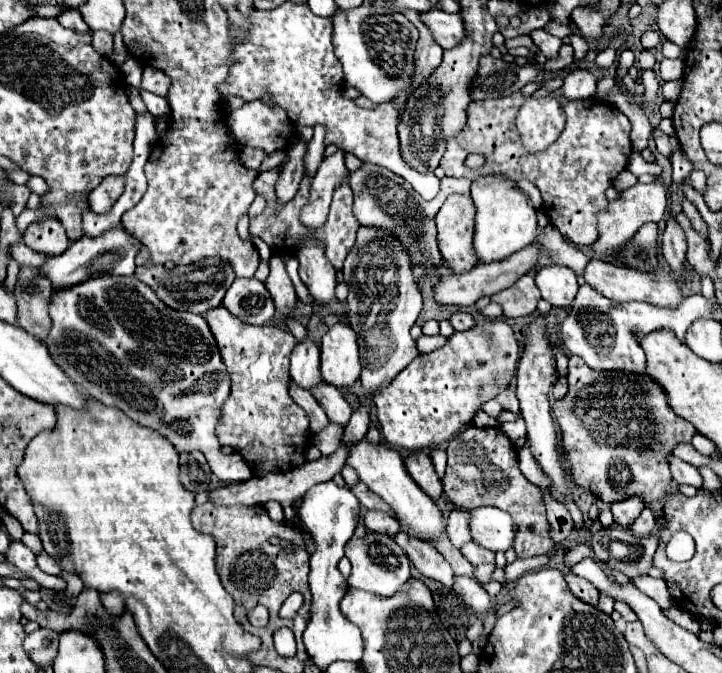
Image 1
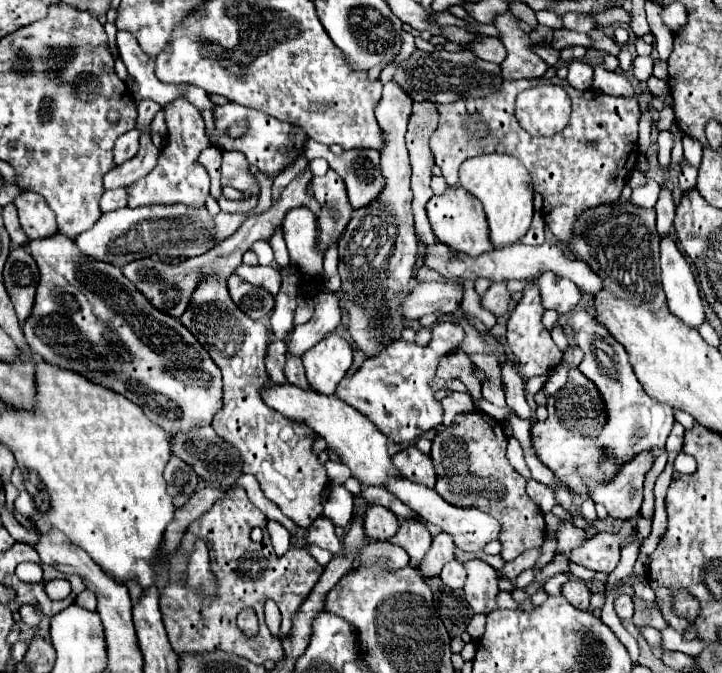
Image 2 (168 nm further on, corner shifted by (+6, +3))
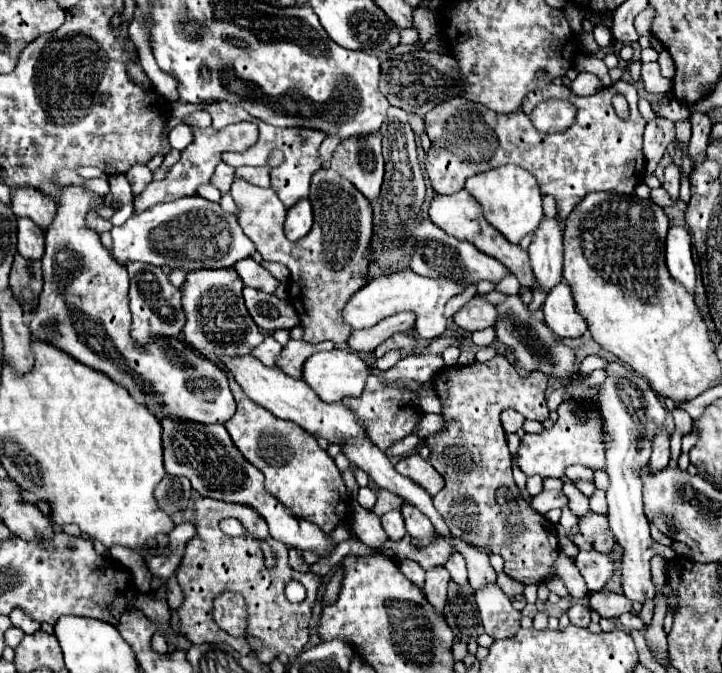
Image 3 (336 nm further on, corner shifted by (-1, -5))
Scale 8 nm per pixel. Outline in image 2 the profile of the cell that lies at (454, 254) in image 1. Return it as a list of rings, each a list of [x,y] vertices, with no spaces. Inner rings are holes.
[[[449,187],[443,195],[433,195],[427,203],[427,217],[431,221],[435,237],[453,251],[465,253],[469,257],[479,257],[487,249],[493,249],[493,245],[489,245],[487,221],[481,203],[463,187]]]

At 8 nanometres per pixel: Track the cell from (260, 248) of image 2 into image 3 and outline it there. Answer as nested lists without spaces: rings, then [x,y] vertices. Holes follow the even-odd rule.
[[[198,195],[158,203],[152,209],[134,213],[124,225],[112,227],[110,233],[114,239],[112,255],[116,261],[142,261],[156,267],[180,267],[184,271],[234,267],[234,263],[256,251],[252,241],[248,241],[240,229],[236,215]]]

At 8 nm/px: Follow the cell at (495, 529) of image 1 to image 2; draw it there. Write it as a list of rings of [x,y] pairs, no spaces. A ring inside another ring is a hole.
[[[405,477],[401,481],[397,481],[397,485],[393,485],[393,489],[389,489],[389,491],[395,493],[397,497],[401,497],[401,501],[405,501],[405,505],[413,507],[415,513],[421,513],[421,517],[425,517],[427,523],[433,523],[439,529],[451,533],[453,539],[457,541],[457,547],[463,551],[481,551],[489,541],[497,539],[501,533],[501,523],[497,519],[493,519],[489,513],[483,513],[477,507],[451,505],[443,497],[439,497],[439,493],[435,493],[435,489],[417,485]]]

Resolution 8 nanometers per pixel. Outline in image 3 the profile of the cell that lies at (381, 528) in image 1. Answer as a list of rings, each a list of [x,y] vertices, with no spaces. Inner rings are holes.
[[[388,511],[384,517],[382,517],[382,527],[384,531],[388,533],[388,537],[392,541],[398,541],[406,535],[406,529],[404,529],[404,519],[402,519],[402,513],[400,511]]]

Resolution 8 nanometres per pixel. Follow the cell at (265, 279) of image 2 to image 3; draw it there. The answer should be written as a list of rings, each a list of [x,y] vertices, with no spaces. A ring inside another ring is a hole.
[[[250,257],[244,259],[244,261],[238,261],[234,265],[234,269],[238,271],[244,285],[248,285],[248,287],[256,287],[256,289],[260,289],[264,293],[274,293],[274,289],[278,287],[278,279],[274,279],[262,265],[258,265]]]

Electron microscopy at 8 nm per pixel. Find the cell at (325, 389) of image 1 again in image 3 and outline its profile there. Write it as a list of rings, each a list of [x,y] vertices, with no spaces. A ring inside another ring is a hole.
[[[290,339],[288,345],[282,347],[280,355],[276,357],[276,365],[280,369],[284,369],[290,377],[302,379],[302,365],[304,365],[304,361],[310,355],[314,355],[318,351],[328,351],[332,347],[334,347],[334,343],[330,343],[330,341],[312,345],[312,343],[306,343],[306,341],[294,341],[294,339]]]

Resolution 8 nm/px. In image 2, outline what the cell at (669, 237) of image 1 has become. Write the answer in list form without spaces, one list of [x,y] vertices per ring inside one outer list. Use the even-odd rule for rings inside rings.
[[[665,187],[661,189],[655,211],[657,211],[657,233],[661,237],[665,237],[665,235],[671,233],[673,219],[675,219],[675,203],[673,203],[673,197],[671,197],[669,189],[665,189]]]

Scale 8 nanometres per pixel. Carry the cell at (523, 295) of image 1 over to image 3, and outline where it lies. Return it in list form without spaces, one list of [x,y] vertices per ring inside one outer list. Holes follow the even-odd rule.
[[[474,297],[454,315],[454,323],[456,323],[456,327],[460,327],[466,333],[494,327],[496,307],[488,301],[484,301],[482,297]]]

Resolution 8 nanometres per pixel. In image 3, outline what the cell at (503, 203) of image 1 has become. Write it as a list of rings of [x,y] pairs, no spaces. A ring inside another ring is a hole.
[[[502,165],[492,171],[478,173],[466,181],[466,191],[476,197],[482,205],[484,219],[498,229],[510,243],[520,243],[520,239],[532,231],[536,231],[542,219],[542,195],[536,185],[536,179],[522,167]]]

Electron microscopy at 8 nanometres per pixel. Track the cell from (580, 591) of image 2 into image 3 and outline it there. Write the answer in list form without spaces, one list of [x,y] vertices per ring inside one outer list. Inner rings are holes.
[[[576,603],[570,607],[568,611],[570,623],[578,625],[578,627],[588,627],[590,625],[590,609],[586,609],[582,603]]]

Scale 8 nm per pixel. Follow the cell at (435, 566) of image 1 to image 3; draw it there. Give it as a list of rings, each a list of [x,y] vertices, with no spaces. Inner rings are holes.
[[[402,505],[402,515],[404,515],[404,521],[406,521],[406,531],[410,537],[416,537],[422,541],[422,547],[430,543],[430,535],[434,531],[432,523],[428,521],[428,517],[424,513],[420,513],[414,505]]]

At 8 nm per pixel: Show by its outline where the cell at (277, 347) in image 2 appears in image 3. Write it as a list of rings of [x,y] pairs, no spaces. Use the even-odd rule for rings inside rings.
[[[266,335],[264,341],[252,349],[252,355],[258,357],[260,361],[264,361],[264,365],[272,367],[272,365],[276,365],[276,355],[280,353],[280,347],[282,345],[272,335]]]

